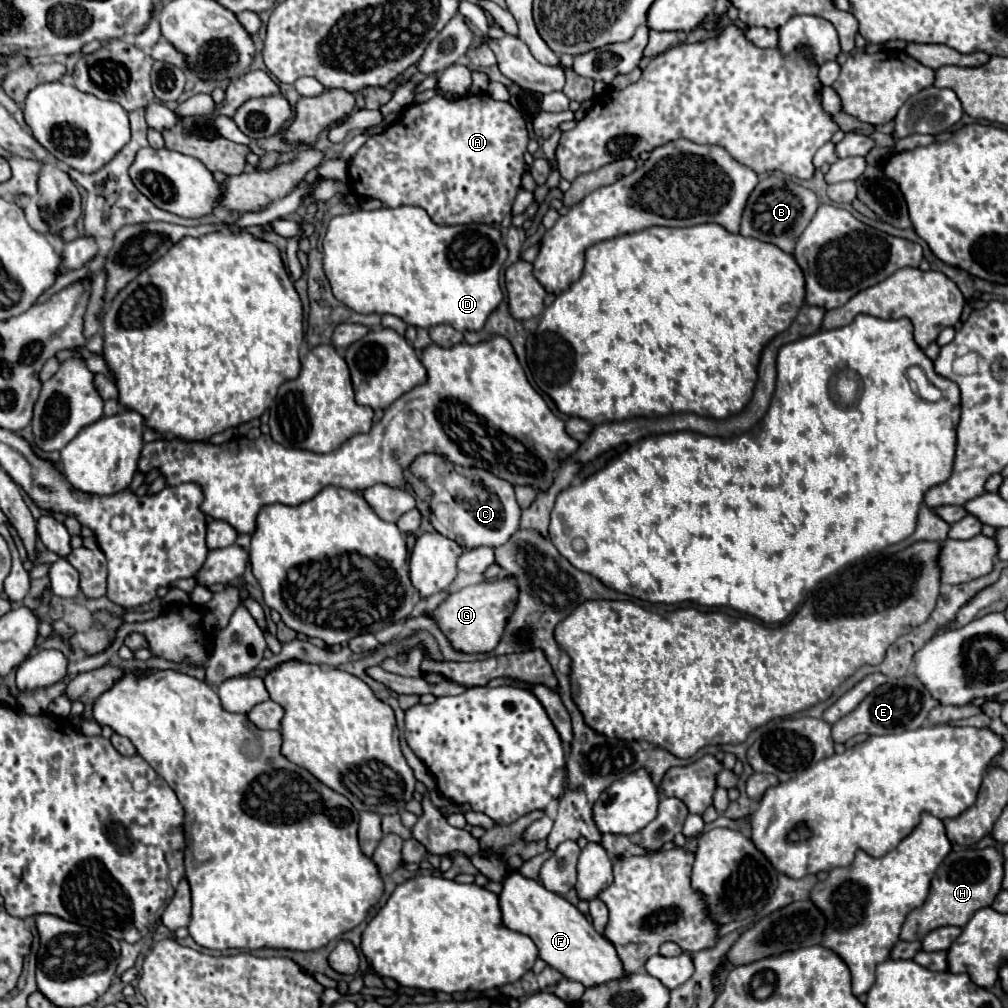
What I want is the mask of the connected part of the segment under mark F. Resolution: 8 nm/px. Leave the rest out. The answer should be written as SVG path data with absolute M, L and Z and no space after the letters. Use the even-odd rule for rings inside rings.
M510 872L504 876L498 900L502 910L502 926L530 936L538 946L540 958L548 966L560 970L566 978L582 982L584 986L594 986L624 976L622 962L618 960L614 946L594 930L576 906L546 890L538 880L526 878L520 872Z

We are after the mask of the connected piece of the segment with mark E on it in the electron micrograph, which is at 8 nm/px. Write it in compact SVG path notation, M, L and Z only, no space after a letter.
M916 676L890 678L886 684L870 692L850 714L832 724L832 738L834 742L846 742L856 734L896 734L916 730L926 724L930 710L936 706L940 706L940 702L924 690L924 684Z

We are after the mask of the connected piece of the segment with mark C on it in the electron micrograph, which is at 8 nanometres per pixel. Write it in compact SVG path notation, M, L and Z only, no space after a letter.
M420 454L414 458L410 472L432 492L428 500L430 524L436 528L436 532L452 538L462 548L496 548L518 530L520 506L516 504L514 486L502 478L496 478L494 474L488 474L488 470L456 466L448 462L448 458L440 458L440 454Z

